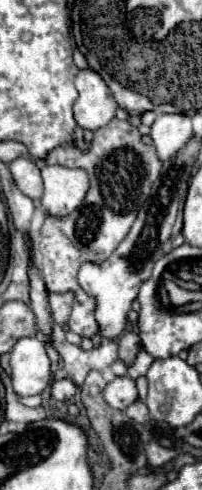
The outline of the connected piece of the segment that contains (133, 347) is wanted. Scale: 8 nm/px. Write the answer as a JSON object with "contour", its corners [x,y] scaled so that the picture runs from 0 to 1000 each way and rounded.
{"contour":[[[619,680],[599,692],[589,692],[589,733],[649,749],[678,720],[698,712],[698,696],[688,696],[688,684],[678,680]]]}

